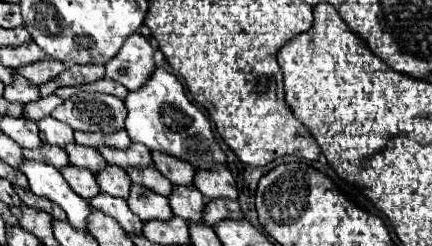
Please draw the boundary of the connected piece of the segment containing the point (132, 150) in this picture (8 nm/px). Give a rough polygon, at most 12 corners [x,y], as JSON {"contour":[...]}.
{"contour":[[140,143],[128,149],[98,149],[108,163],[126,167],[154,165],[150,149]]}

